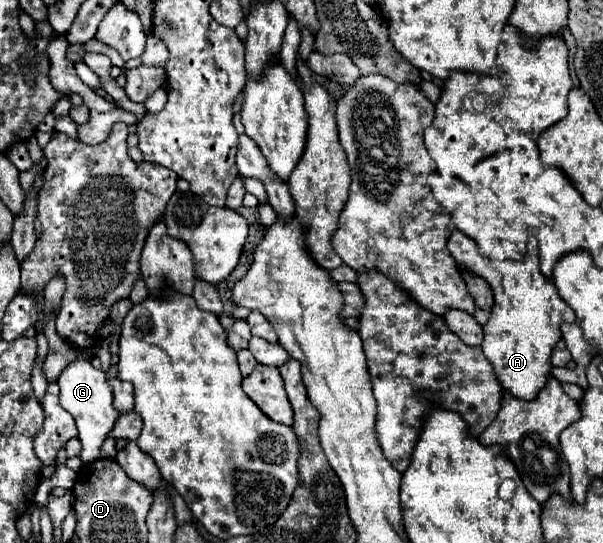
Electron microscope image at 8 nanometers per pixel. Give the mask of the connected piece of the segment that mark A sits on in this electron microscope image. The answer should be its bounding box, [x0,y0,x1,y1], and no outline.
[448,229,576,401]

